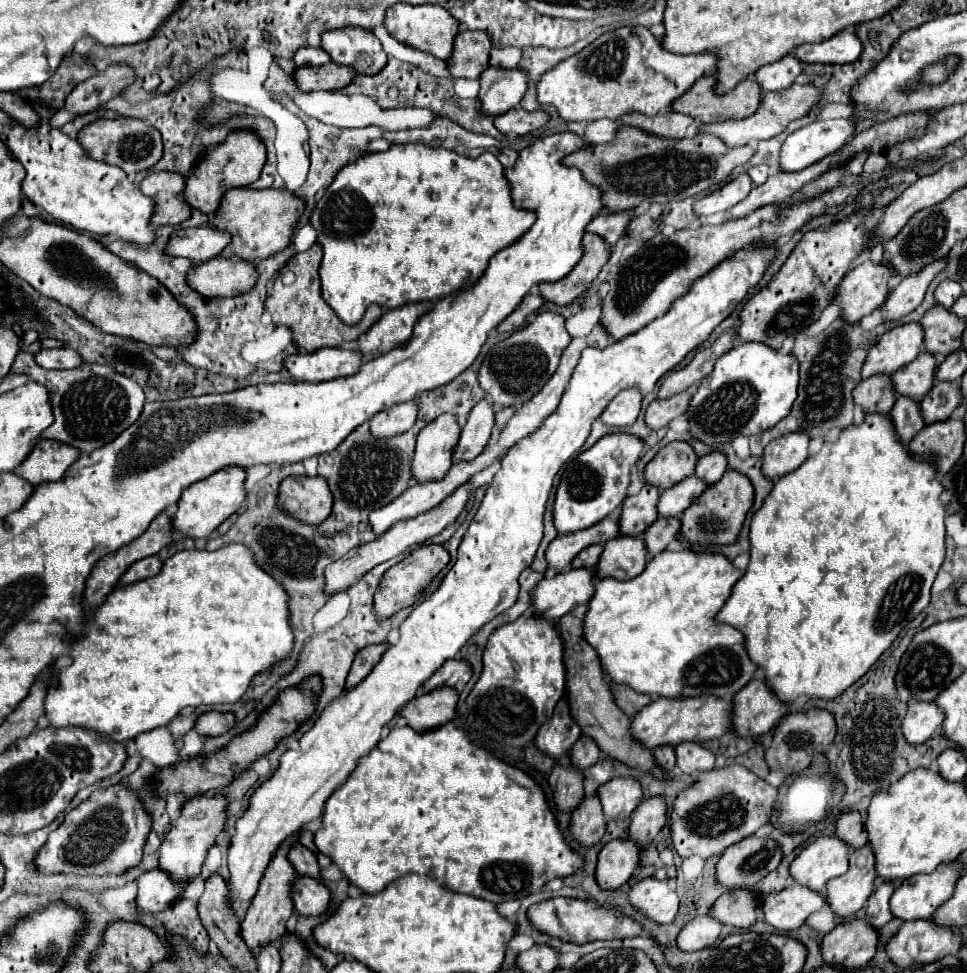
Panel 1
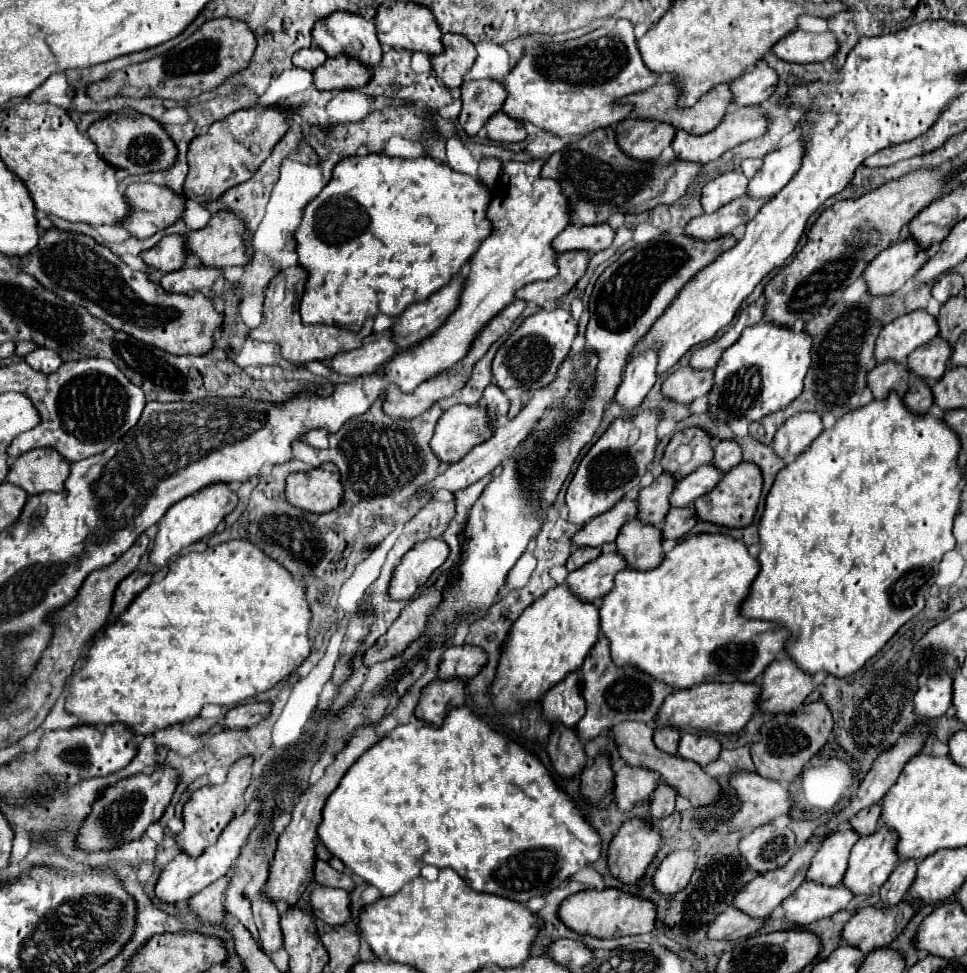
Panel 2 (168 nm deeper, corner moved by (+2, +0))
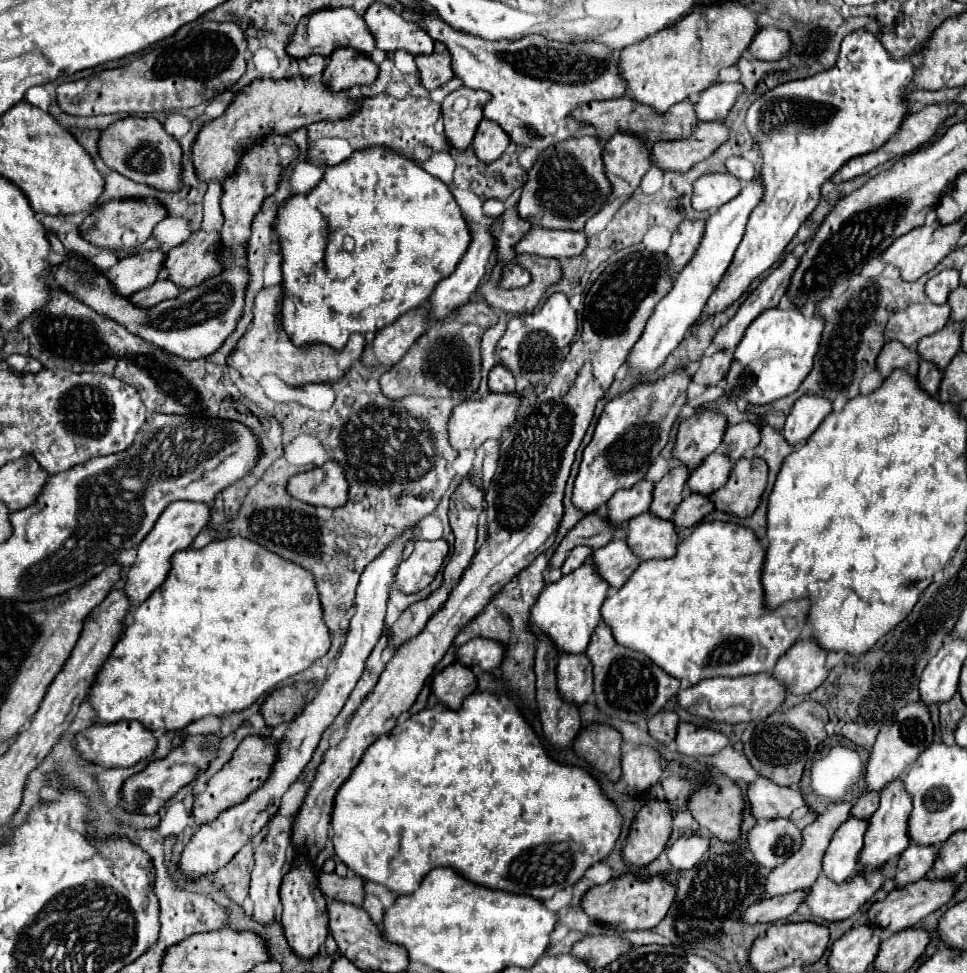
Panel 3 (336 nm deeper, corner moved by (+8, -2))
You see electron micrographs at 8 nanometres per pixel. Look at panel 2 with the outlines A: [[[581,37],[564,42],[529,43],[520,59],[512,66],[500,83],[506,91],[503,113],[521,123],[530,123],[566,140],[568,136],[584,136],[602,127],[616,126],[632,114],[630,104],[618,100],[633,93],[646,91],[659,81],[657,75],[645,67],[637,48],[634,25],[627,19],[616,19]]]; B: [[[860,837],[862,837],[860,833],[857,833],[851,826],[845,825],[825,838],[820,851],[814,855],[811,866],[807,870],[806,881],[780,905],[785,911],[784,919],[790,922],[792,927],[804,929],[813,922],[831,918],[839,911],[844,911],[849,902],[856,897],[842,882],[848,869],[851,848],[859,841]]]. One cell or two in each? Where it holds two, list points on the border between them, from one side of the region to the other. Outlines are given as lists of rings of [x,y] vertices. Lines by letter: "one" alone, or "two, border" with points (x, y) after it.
A: one
B: two, border (806, 879), (809, 878), (815, 882), (828, 885), (841, 884)

